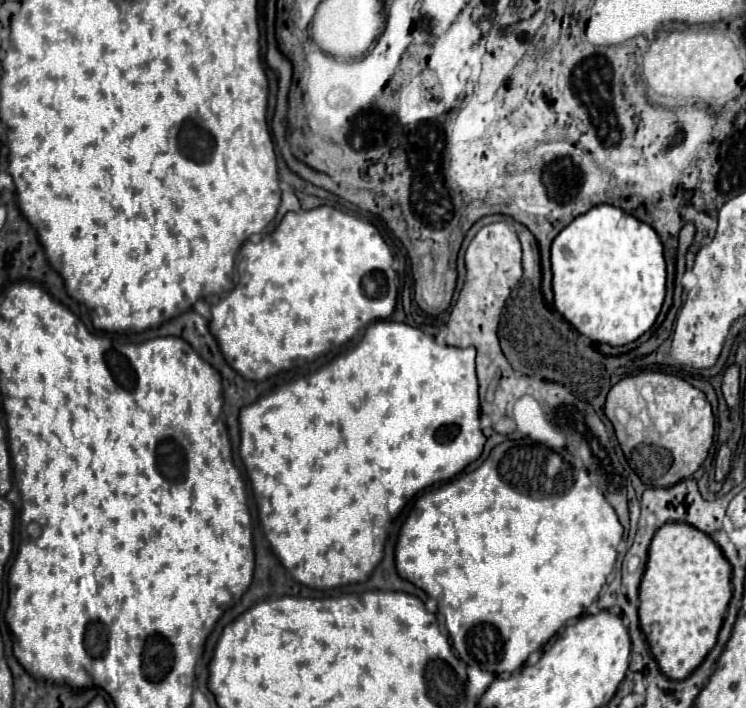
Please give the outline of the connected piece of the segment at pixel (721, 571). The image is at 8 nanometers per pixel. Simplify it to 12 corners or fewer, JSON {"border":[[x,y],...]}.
{"border":[[668,522],[640,582],[640,628],[686,680],[716,646],[730,562]]}

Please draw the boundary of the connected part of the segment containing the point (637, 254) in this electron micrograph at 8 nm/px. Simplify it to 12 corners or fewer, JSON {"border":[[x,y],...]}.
{"border":[[610,204],[554,238],[556,310],[624,346],[666,296],[660,236]]}

